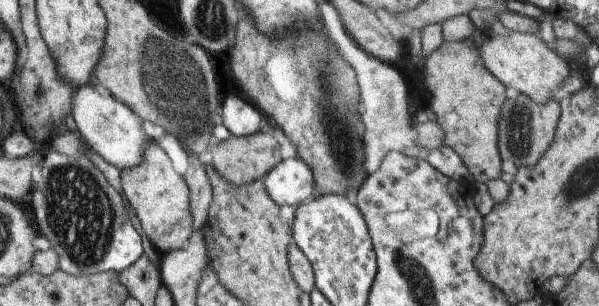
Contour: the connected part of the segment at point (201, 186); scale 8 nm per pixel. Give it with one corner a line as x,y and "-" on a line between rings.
189,153
189,171
187,171
187,177
184,177
184,180
190,189
192,231
199,231
208,220
213,190
210,179
205,173
205,165
193,153

